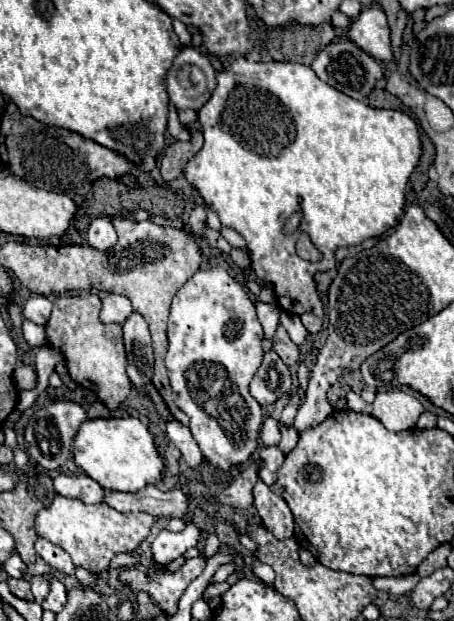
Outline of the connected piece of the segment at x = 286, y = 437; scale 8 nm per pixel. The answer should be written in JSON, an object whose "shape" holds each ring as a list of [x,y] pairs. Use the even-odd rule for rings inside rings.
{"shape":[[[280,425],[280,431],[282,431],[282,441],[278,443],[278,447],[282,449],[284,455],[288,455],[288,451],[292,451],[298,443],[298,433],[294,427],[284,427],[284,425]]]}

